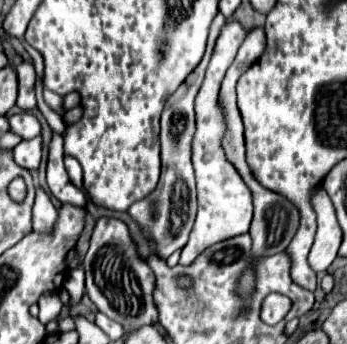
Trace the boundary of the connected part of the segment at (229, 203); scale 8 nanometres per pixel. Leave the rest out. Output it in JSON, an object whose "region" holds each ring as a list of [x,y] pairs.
{"region":[[[229,22],[223,26],[221,36],[217,38],[215,52],[211,56],[207,74],[205,74],[202,86],[195,100],[195,114],[197,114],[197,132],[193,138],[193,168],[195,168],[195,178],[197,178],[197,198],[199,198],[199,212],[195,226],[191,230],[189,242],[181,250],[181,264],[191,264],[195,256],[203,250],[209,248],[211,244],[219,240],[227,240],[231,236],[239,236],[249,232],[249,224],[253,218],[253,196],[235,166],[227,160],[225,150],[223,150],[223,136],[225,136],[225,120],[223,120],[223,110],[219,104],[219,88],[223,82],[223,76],[233,62],[237,48],[241,46],[245,38],[245,30],[241,28],[239,22]]]}

